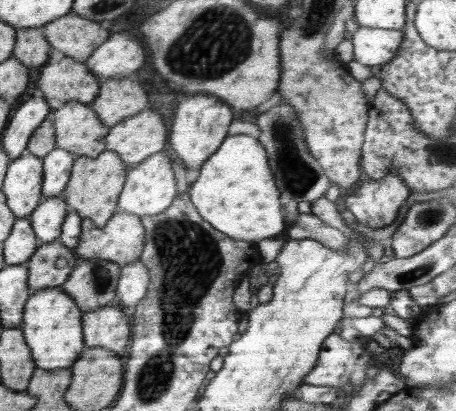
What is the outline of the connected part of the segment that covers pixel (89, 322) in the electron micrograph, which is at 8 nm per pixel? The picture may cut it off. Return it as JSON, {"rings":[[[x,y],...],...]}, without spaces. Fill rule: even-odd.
{"rings":[[[116,303],[99,307],[97,311],[82,315],[85,347],[103,347],[123,356],[125,346],[132,337],[129,317]],[[121,352],[121,354],[119,354]]]}

